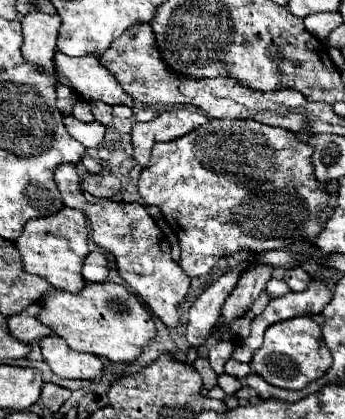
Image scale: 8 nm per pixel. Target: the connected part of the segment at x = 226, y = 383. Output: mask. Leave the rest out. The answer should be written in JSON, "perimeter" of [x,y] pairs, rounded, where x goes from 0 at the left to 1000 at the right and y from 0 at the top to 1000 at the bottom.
{"perimeter":[[[643,893],[643,897],[632,897],[632,921],[638,921],[661,945],[678,945],[678,940],[701,926],[696,907],[678,902],[678,897],[667,897],[667,893]]]}

